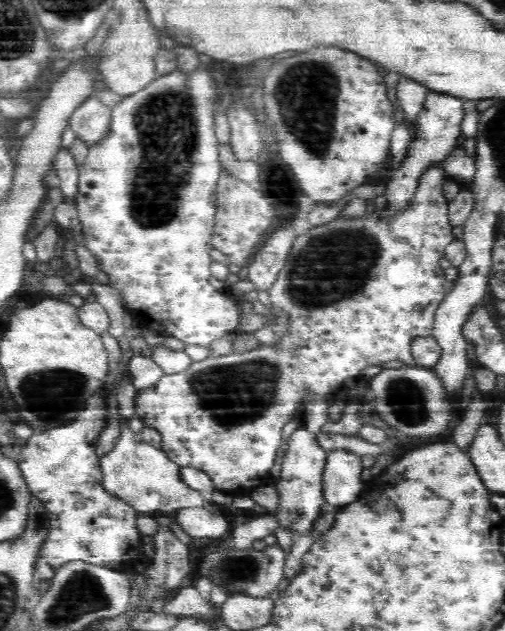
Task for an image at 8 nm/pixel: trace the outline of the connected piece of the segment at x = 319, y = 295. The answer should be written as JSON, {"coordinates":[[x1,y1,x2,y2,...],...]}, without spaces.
{"coordinates":[[440,167,428,169,421,175,419,184,410,200,406,200,404,206,391,206,389,201,381,211,362,214,362,216,339,216,332,222,310,228,306,234,300,234,295,238,292,250,286,256,282,270,278,272,276,280,272,282,269,292,269,301,272,306,283,309,291,319,291,325,287,335,280,338,277,348,267,346,245,353,230,353,223,356,209,356,204,360,195,361,190,368,182,372,163,375,163,378,156,382,156,385,137,390,134,398,135,417,143,425,152,427,161,434,161,448,173,462,180,467,196,468,205,472,214,481,218,491,232,492,235,489,254,488,264,482,264,476,268,474,270,468,276,464,276,455,284,449,285,438,282,437,283,426,286,425,299,410,303,402,305,393,309,391,318,393,319,396,327,398,329,395,335,396,342,391,344,380,350,376,356,377,366,366,372,366,391,360,400,360,404,365,420,367,413,357,411,346,416,338,426,338,433,336,433,326,437,308,445,297,445,286,447,284,446,274,443,266,440,266,440,259,445,256,445,248,452,240,453,224,449,219,449,200,442,193,442,180,445,178]]}

